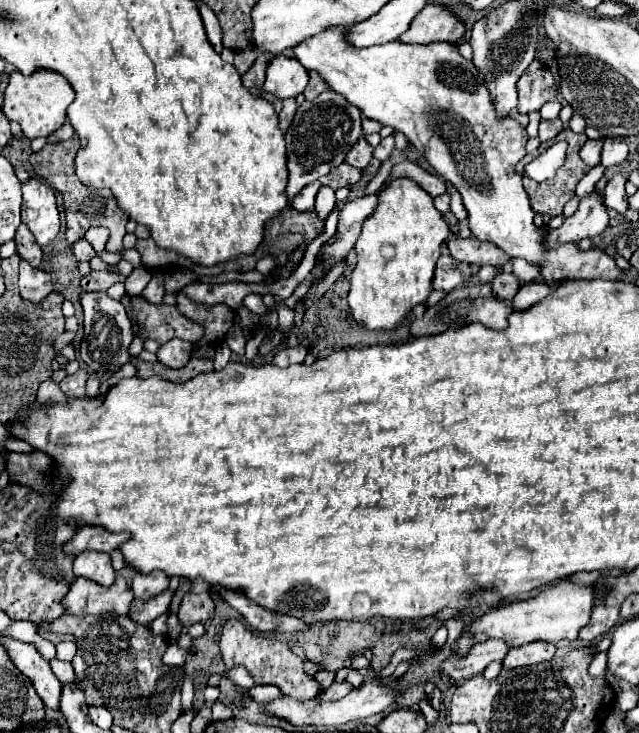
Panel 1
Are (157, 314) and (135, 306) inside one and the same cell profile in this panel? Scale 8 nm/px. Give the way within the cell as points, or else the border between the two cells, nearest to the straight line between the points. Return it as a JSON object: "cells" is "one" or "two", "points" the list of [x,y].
{"cells":"one","points":[[146,308]]}

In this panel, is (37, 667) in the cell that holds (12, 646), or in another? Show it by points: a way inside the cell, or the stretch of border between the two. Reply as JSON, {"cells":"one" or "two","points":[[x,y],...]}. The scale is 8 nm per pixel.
{"cells":"one","points":[[33,669]]}

